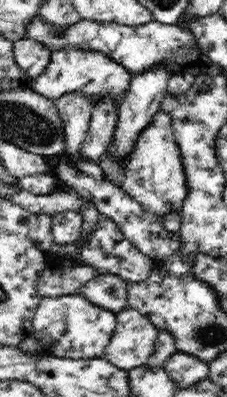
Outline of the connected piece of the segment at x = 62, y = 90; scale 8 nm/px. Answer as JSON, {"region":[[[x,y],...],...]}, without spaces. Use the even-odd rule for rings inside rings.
{"region":[[[64,47],[51,53],[47,68],[33,78],[32,90],[50,99],[62,97],[67,93],[79,92],[87,97],[87,100],[91,100],[93,104],[97,104],[103,97],[111,97],[118,108],[135,75],[135,72],[127,70],[126,67],[115,62],[109,54],[103,54],[102,51]]]}

